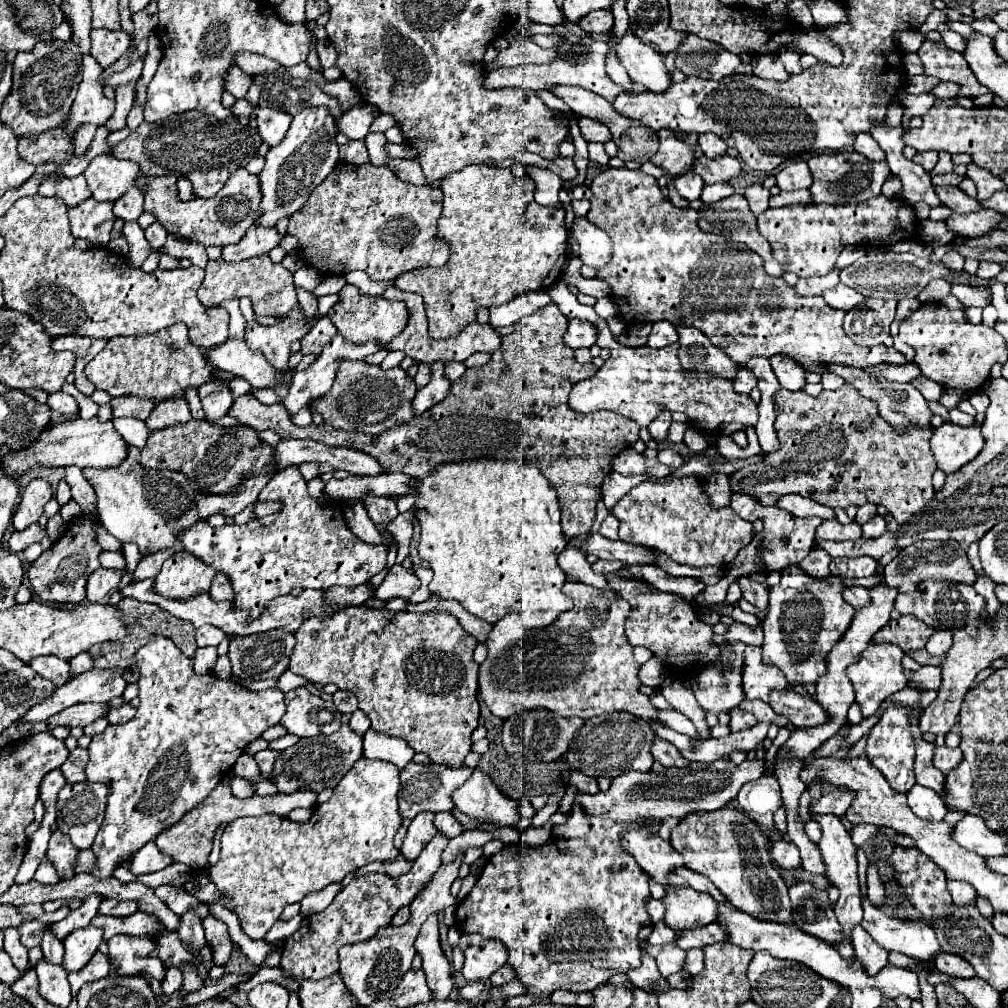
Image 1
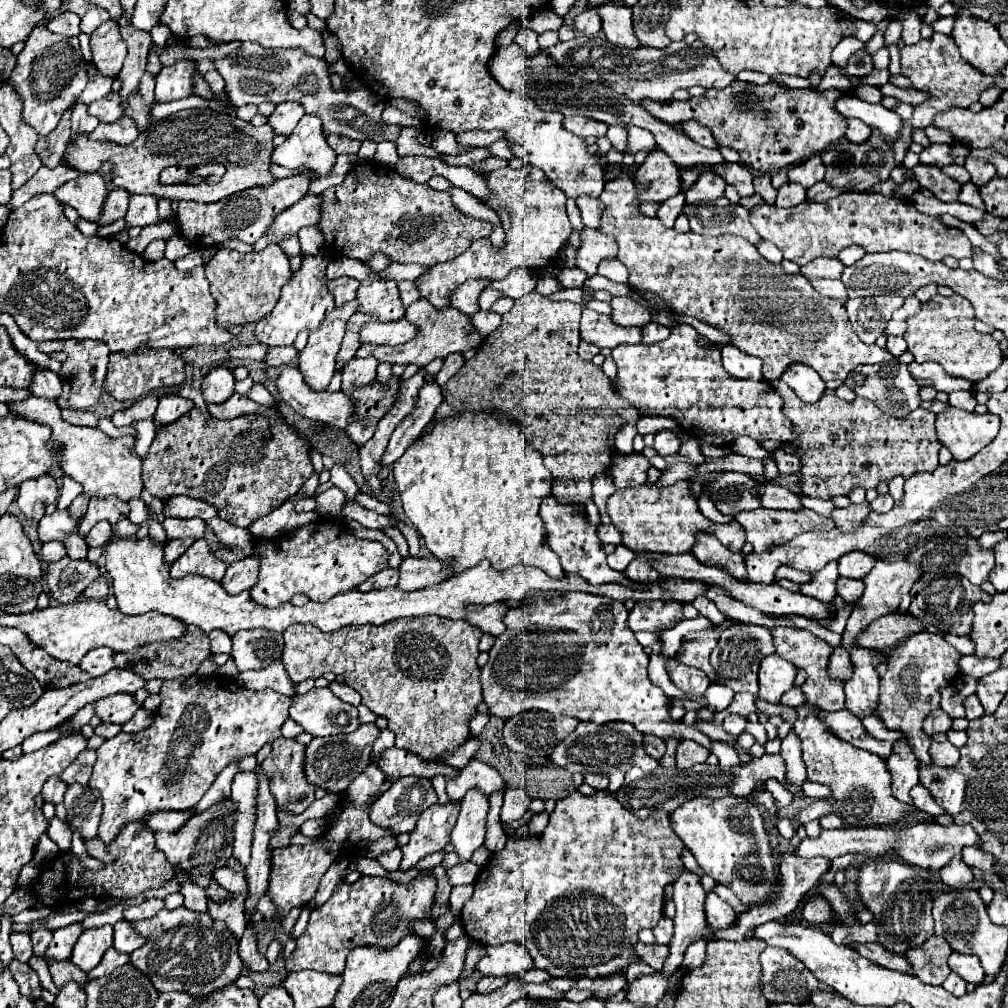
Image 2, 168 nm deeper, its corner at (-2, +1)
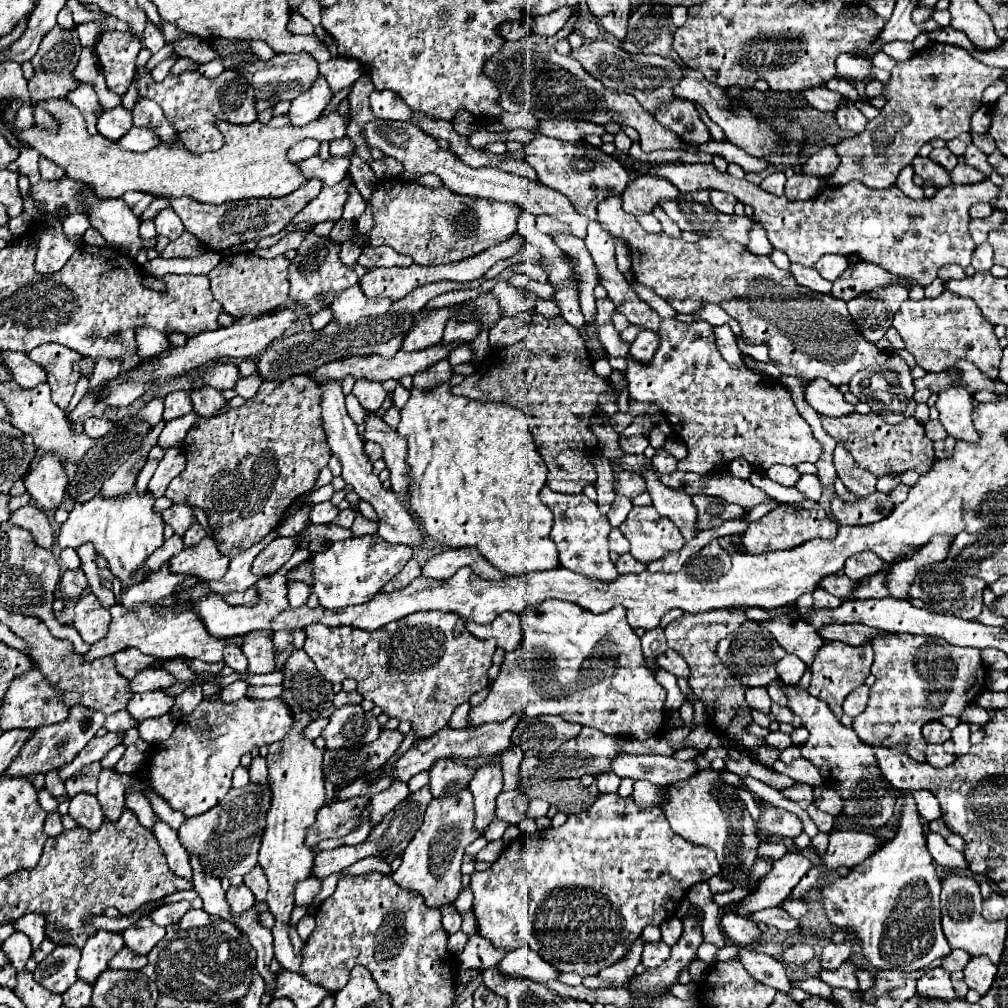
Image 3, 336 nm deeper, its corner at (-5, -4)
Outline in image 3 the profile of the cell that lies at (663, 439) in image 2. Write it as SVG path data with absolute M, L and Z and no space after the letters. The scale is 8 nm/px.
M656 450L654 458L650 462L652 462L654 470L660 474L670 474L676 470L676 460L666 450Z

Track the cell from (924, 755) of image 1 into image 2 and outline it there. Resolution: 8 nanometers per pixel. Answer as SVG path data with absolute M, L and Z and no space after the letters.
M921 631L919 635L909 637L903 645L885 653L889 655L889 669L881 677L881 693L875 715L887 725L887 729L905 733L912 746L915 737L923 735L925 717L939 707L939 691L957 679L959 669L955 661L959 659L959 653L941 635L929 631Z

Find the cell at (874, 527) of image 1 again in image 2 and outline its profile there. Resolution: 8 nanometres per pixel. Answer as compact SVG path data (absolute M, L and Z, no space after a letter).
M879 495L875 501L871 501L871 511L875 511L875 513L887 513L891 509L893 509L891 495L885 495L885 497Z

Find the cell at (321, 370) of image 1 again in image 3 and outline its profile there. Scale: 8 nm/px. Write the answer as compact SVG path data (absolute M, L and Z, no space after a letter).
M448 308L428 312L428 314L426 314L422 320L418 320L416 326L408 332L408 336L404 338L402 350L416 352L416 350L424 350L424 348L436 346L436 344L442 340L442 334L444 334L444 328L446 328L446 322L448 322L450 316L452 316L452 312L450 312Z

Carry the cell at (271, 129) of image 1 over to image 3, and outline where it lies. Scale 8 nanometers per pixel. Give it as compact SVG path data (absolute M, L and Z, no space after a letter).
M318 76L312 82L310 90L302 92L298 98L292 100L292 108L288 112L292 124L294 126L304 126L304 124L316 120L324 112L324 108L330 104L332 96L334 96L334 92L330 90L326 78Z

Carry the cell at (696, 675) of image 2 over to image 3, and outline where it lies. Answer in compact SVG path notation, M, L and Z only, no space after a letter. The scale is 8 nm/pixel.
M668 648L664 654L660 654L660 656L656 658L656 662L658 662L664 670L668 670L670 674L674 674L674 676L682 676L682 678L688 678L688 676L690 676L690 668L688 668L686 660L684 660L676 650L672 650L672 648Z

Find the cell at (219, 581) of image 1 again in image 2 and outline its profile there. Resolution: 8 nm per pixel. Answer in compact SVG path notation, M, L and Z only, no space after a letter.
M245 557L241 561L235 561L227 567L221 585L225 587L225 591L229 591L229 595L247 591L249 587L253 587L253 581L257 579L257 567L259 563L255 557Z

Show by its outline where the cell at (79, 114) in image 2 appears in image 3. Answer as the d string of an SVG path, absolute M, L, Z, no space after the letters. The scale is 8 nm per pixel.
M80 82L72 92L68 92L68 100L86 116L86 128L90 134L96 134L96 120L104 108L98 102L96 88L88 82Z

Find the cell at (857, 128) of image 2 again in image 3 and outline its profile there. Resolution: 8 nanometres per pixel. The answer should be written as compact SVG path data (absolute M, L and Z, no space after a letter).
M844 100L844 104L840 104L840 108L836 108L836 120L838 120L840 128L846 130L848 134L862 132L868 122L866 116L856 108L856 104L852 100Z

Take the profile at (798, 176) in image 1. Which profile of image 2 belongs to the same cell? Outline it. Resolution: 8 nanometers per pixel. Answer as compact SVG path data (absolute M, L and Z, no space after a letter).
M813 155L807 161L789 167L789 171L787 171L787 177L791 183L799 183L807 189L813 187L815 183L823 181L823 175L825 175L825 167L823 167L819 155Z

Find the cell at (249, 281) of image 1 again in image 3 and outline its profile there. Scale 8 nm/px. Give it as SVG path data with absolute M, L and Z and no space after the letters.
M252 252L246 254L228 254L220 260L220 264L208 274L210 288L214 298L222 304L224 312L232 318L242 316L258 316L264 312L272 312L282 306L288 298L288 260L284 256L276 256L272 260L258 258Z

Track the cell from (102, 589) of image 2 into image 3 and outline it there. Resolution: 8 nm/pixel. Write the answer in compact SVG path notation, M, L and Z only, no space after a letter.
M94 594L82 596L74 606L74 628L82 636L84 642L94 644L108 634L110 612L98 602Z

